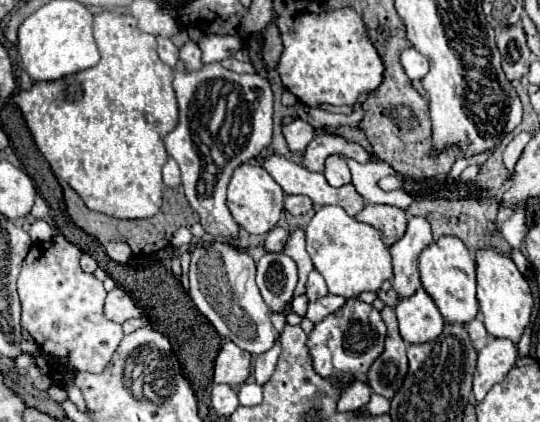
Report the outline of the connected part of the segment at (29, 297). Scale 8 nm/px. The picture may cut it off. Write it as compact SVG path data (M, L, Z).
M53 235L45 243L31 245L17 279L21 327L43 351L35 357L35 363L42 372L49 371L51 367L51 377L61 387L73 383L67 379L67 373L71 371L101 373L123 339L123 327L103 315L107 291L101 281L107 279L107 273L101 267L95 275L85 273L79 265L81 255L83 251L69 243L63 235Z

